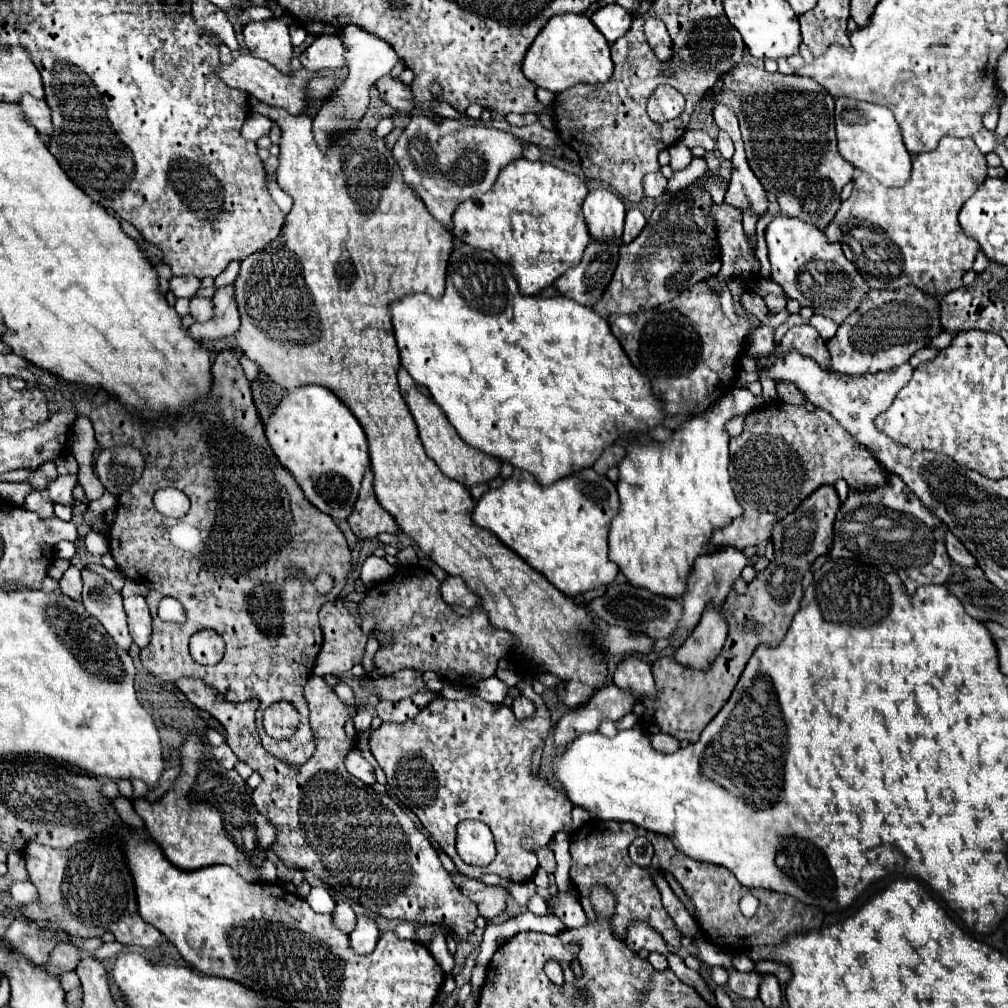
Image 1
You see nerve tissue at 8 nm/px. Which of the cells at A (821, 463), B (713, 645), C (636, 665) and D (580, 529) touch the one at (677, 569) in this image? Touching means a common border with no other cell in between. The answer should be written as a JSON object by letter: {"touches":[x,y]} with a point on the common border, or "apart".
{"A":{"touches":[734,495]},"B":"apart","C":"apart","D":{"touches":[609,529]}}

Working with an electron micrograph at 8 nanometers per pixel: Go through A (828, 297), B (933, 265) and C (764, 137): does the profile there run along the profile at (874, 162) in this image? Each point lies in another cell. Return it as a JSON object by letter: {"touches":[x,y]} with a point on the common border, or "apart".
{"A":"apart","B":{"touches":[886,186]},"C":{"touches":[837,140]}}

